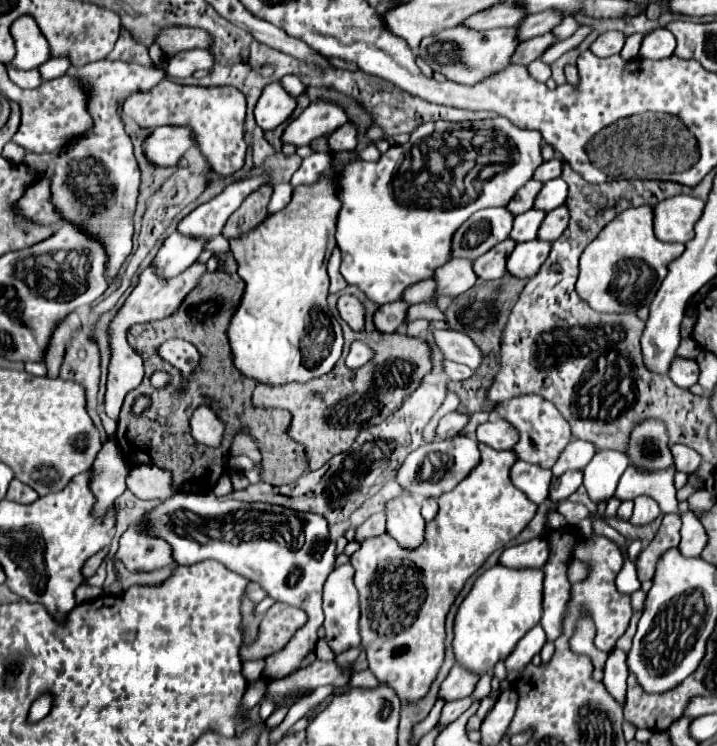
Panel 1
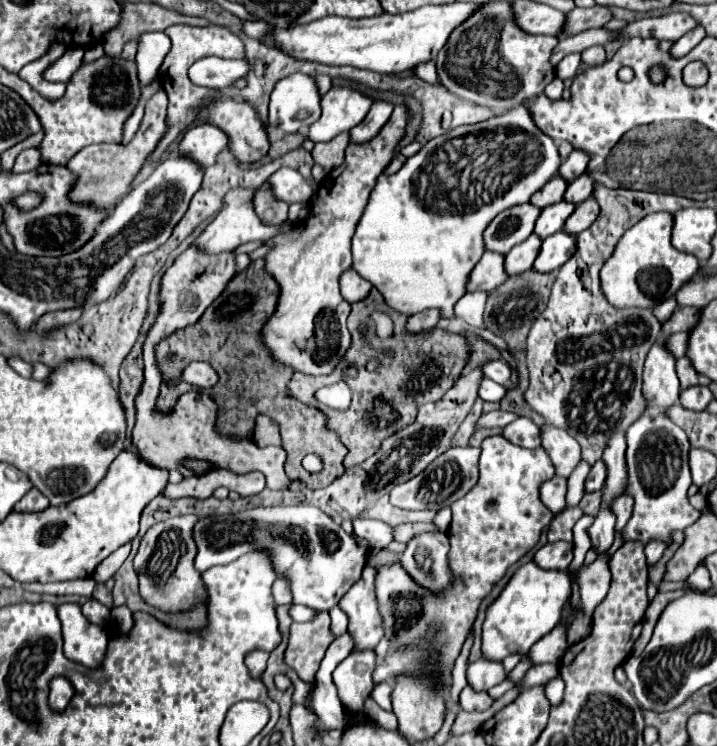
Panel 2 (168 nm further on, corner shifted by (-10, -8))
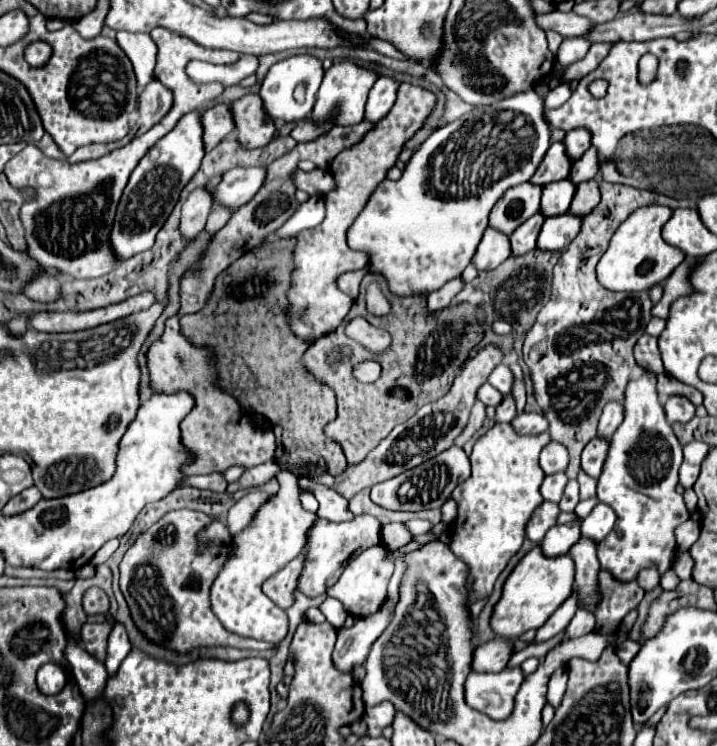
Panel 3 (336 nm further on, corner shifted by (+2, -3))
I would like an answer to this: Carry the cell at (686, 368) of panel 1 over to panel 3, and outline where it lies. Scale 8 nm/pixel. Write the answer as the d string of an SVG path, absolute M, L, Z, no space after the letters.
M670 397L664 405L664 411L666 411L666 419L668 423L688 423L692 417L694 417L694 405L686 399L686 397Z

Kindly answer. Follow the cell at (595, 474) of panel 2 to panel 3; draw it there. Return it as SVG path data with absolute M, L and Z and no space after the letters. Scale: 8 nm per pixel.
M594 437L582 451L582 469L598 479L600 473L602 473L602 465L604 465L604 459L606 459L606 453L608 453L608 447L610 447L610 441L608 439L598 439Z

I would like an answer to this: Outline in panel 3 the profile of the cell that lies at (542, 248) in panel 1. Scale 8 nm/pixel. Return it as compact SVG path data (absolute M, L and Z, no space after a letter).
M572 213L548 217L538 235L538 247L550 249L550 251L556 251L556 249L562 251L580 233L580 223L582 223L582 217Z

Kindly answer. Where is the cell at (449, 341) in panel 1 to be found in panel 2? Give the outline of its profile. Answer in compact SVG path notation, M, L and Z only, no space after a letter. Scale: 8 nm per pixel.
M490 360L490 362L484 362L480 366L480 370L484 372L486 378L498 382L498 384L508 384L510 380L510 366L504 362L504 360Z

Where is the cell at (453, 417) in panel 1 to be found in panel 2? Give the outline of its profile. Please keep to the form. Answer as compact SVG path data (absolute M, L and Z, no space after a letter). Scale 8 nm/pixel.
M494 410L488 414L482 414L478 418L478 428L504 428L506 424L510 424L512 420L516 420L518 416L514 416L512 412L504 412L504 410Z

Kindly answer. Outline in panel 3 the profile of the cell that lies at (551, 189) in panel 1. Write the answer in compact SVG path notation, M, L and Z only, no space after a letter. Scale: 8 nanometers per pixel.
M590 147L578 161L574 161L572 171L570 171L570 181L574 183L582 183L582 181L590 181L596 177L600 165L598 165L598 155L596 155L596 147Z

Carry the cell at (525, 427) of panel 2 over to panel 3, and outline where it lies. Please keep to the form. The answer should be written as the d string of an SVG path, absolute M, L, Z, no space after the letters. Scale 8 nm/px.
M520 413L512 419L512 425L522 435L526 435L526 433L538 435L538 433L548 431L548 421L540 413Z

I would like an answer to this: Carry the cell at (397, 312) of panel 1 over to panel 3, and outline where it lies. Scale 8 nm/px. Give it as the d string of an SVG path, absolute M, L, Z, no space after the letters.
M462 277L450 279L448 283L444 283L444 287L440 287L440 291L432 291L432 295L428 295L428 309L438 311L438 309L448 307L450 301L454 299L454 295L462 291L462 287L464 287L464 279Z

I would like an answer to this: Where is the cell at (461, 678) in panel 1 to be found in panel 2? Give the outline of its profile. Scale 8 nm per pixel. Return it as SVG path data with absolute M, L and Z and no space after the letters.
M480 658L468 666L466 678L468 678L468 684L472 688L476 688L476 692L480 692L480 690L486 692L492 686L500 684L506 678L506 672L504 672L500 662L490 662L490 660Z

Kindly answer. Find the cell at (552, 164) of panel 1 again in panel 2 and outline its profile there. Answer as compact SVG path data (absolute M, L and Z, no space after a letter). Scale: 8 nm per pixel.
M574 150L574 152L568 156L568 160L560 166L558 176L564 178L566 182L572 182L572 180L576 180L580 174L584 174L586 164L588 164L588 156L586 156L586 152L582 152L582 150Z

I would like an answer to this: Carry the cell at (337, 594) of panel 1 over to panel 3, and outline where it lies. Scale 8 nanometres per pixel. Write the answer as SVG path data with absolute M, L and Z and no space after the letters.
M376 545L376 547L370 547L370 549L362 551L356 559L352 559L348 563L348 567L340 575L338 583L328 589L328 595L338 599L350 615L368 617L368 615L376 613L382 607L382 603L386 601L388 581L394 573L394 561L390 557L386 557L386 553L388 553L386 545Z

